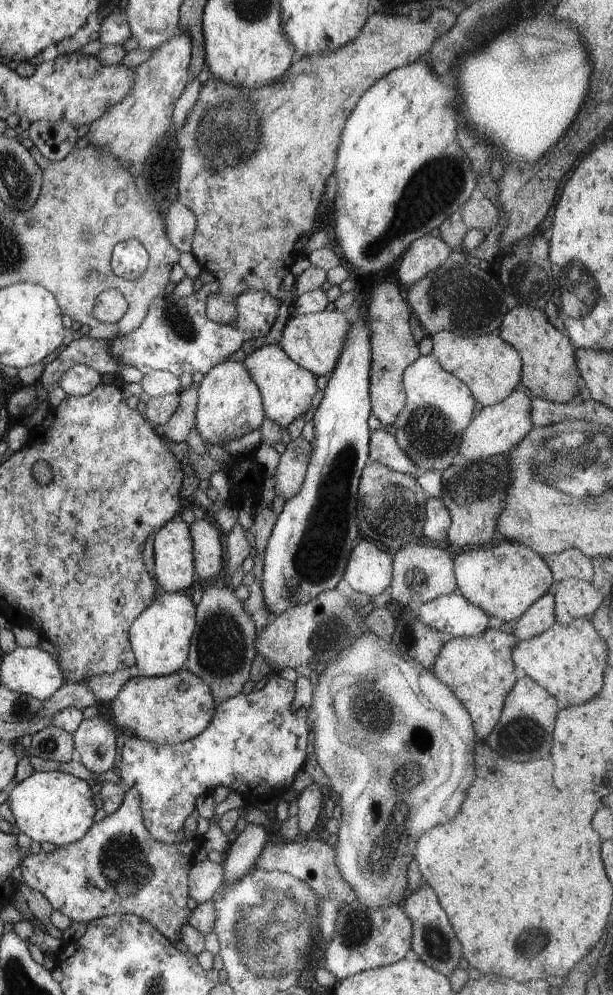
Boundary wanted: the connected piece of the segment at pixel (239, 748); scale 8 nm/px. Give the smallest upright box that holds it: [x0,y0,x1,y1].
[118,674,312,845]

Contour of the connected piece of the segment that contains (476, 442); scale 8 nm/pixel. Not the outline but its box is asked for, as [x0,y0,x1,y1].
[459,389,534,461]

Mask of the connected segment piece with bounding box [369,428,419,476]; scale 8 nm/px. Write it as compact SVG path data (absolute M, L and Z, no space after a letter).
M384 428L372 429L369 436L369 460L378 461L392 470L414 476L419 468L398 446L397 438Z

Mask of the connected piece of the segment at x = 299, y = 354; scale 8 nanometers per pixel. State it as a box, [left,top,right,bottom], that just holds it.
[280,309,352,376]

